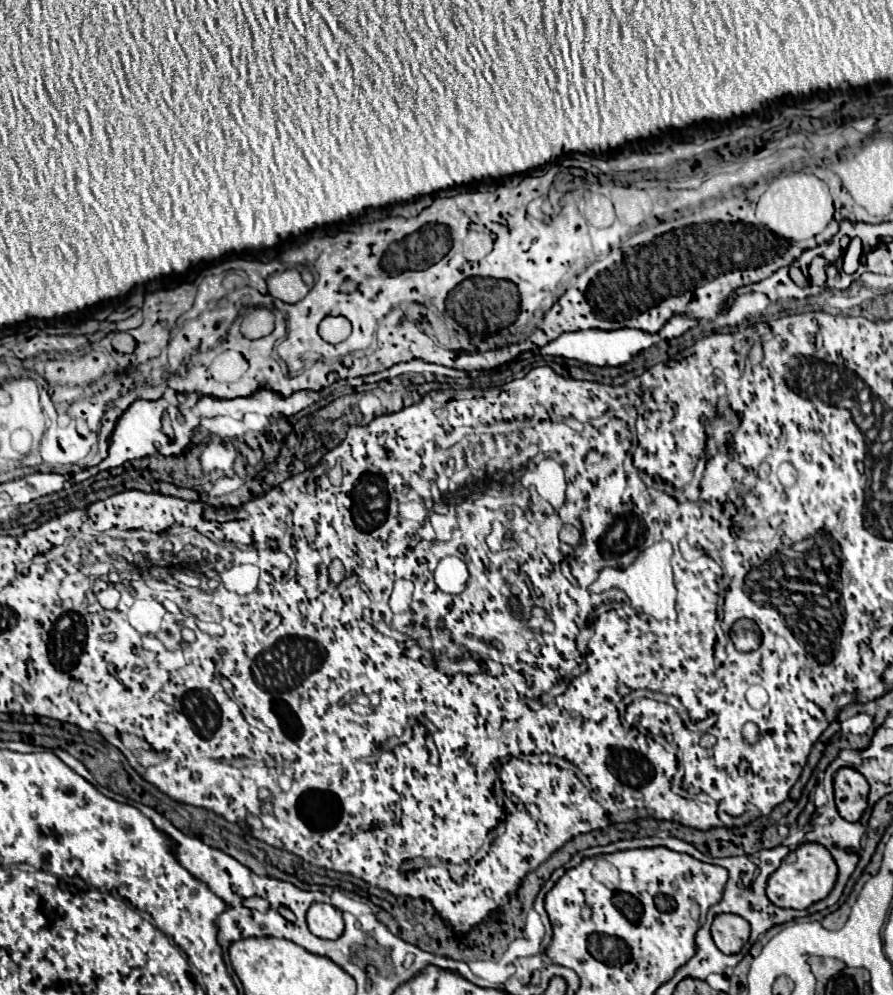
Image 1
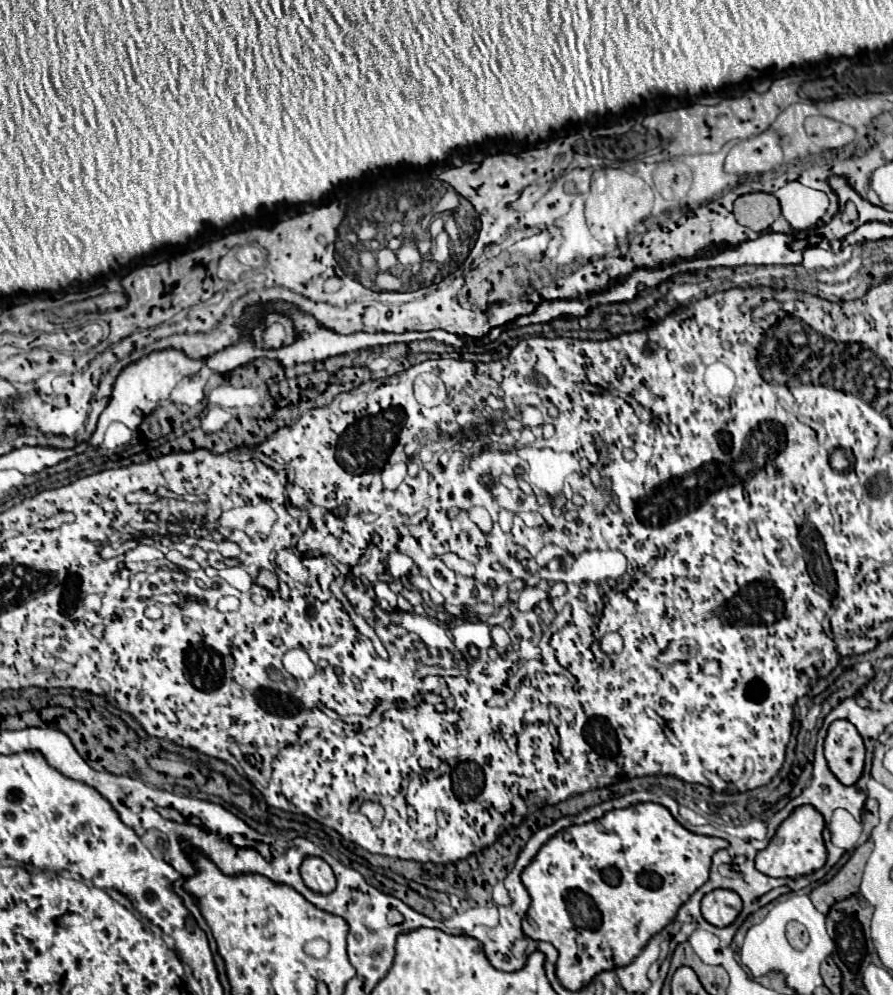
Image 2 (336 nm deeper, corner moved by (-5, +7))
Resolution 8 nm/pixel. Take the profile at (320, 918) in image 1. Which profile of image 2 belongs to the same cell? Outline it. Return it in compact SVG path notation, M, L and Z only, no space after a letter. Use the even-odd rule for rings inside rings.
M305 857L301 863L301 877L305 885L317 893L331 893L335 889L333 869L321 857Z

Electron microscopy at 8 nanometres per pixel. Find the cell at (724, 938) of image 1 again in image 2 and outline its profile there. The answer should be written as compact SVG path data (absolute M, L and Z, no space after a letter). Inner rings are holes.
M715 889L701 901L701 915L715 927L725 927L735 921L741 911L741 897L729 889Z

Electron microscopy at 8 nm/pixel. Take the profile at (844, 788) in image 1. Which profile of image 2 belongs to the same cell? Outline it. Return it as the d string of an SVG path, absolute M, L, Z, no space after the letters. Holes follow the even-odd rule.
M837 719L829 725L825 737L825 759L843 785L853 785L861 777L865 745L855 725L847 719Z

